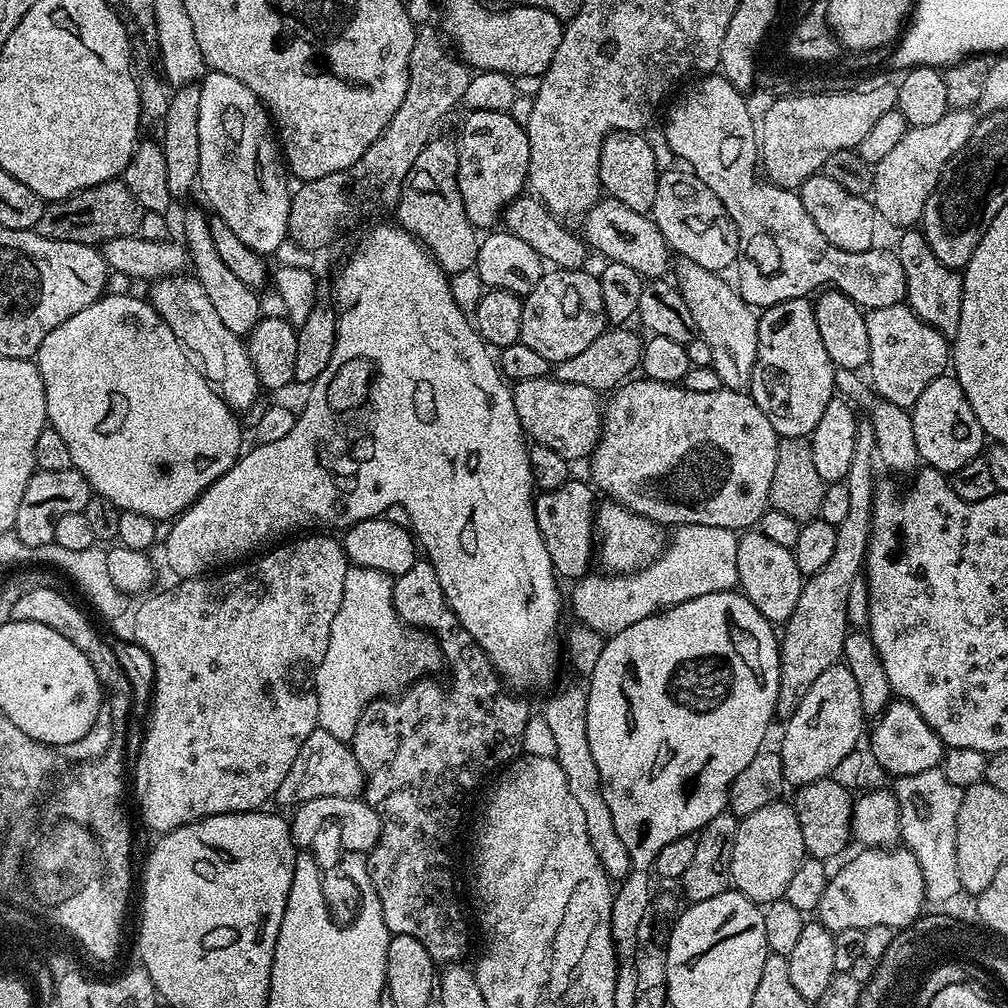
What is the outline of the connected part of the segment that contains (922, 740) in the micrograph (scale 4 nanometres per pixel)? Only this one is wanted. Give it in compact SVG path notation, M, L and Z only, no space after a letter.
M896 698L891 704L887 704L884 711L875 717L873 726L870 728L870 736L872 732L872 756L876 759L876 764L880 768L885 768L892 778L897 776L909 776L910 774L922 774L922 770L930 770L931 768L939 768L943 765L946 746L938 738L938 734L926 722L926 718L922 718L922 714L918 714L918 710L914 710L914 706L910 702Z

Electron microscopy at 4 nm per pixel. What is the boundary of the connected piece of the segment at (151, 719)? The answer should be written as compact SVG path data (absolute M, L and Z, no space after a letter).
M304 534L284 543L276 546L281 548L276 548L273 552L265 551L263 553L265 556L261 560L249 559L239 566L232 566L215 574L180 580L173 588L168 588L157 596L149 595L144 598L149 600L141 599L139 601L141 604L137 606L136 613L132 616L131 639L141 644L146 654L150 654L154 666L152 703L144 729L144 740L140 743L140 753L134 758L136 804L144 815L145 826L153 828L156 834L173 832L175 828L218 814L254 812L263 809L267 805L264 803L275 797L278 786L282 786L282 778L286 778L294 757L298 755L298 750L302 750L302 742L306 742L306 738L310 738L310 734L318 727L318 698L314 691L314 669L322 662L326 646L330 646L330 626L334 626L334 614L338 614L338 606L342 606L342 585L346 583L346 570L350 565L343 543L337 537L335 540L332 534Z

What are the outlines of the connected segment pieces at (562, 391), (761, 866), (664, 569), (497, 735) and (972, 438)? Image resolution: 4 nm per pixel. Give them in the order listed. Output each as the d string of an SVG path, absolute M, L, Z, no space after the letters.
M551 375L537 380L518 380L512 388L514 410L529 441L550 446L562 458L576 462L591 457L602 427L602 396L590 386L562 382Z
M777 802L762 806L762 810L754 810L754 814L740 820L730 862L731 887L754 903L766 906L783 897L786 886L790 886L790 878L794 878L804 859L802 826L798 826L798 814L791 803Z
M682 524L673 532L676 533L667 537L659 555L637 569L623 574L603 574L604 576L589 574L575 581L571 585L575 619L607 638L626 630L626 626L634 626L634 622L642 622L642 618L650 618L654 613L664 611L665 608L673 608L690 598L702 598L702 594L731 592L739 585L738 536L733 529Z
M417 559L416 564L410 570L406 570L404 576L395 577L392 586L392 601L396 607L396 613L402 617L405 624L431 632L436 637L436 641L440 643L440 650L446 661L446 672L448 668L448 688L443 688L436 678L421 678L391 698L381 698L370 702L364 707L362 718L358 718L358 726L352 735L350 747L364 775L363 799L367 800L382 822L382 834L372 851L366 856L368 873L370 874L370 882L378 894L378 902L382 902L382 918L386 922L389 933L392 936L410 934L410 938L418 938L418 942L422 942L422 946L426 946L426 950L430 950L430 958L436 961L437 965L447 966L461 959L460 955L463 954L464 947L468 944L468 924L464 921L464 912L460 909L459 898L456 897L456 880L452 877L452 843L456 840L456 831L459 830L460 819L464 816L464 795L474 791L483 776L490 775L492 771L495 773L497 770L503 769L509 762L517 759L524 743L524 731L530 709L528 709L527 702L520 697L523 695L506 687L500 675L496 673L496 668L490 662L490 658L482 650L482 646L478 646L478 642L474 638L470 638L470 634L464 629L462 622L458 622L454 610L448 605L442 594L442 586L438 586L434 566L429 564L427 559Z
M945 374L934 378L934 382L930 382L926 390L922 390L910 413L918 454L927 467L951 474L966 466L966 462L977 459L985 451L984 431L982 426L978 426L978 417L974 410L970 410L970 402L955 375Z

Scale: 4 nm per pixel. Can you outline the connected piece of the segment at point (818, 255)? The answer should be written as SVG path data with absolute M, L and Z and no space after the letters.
M704 74L697 80L700 81L685 94L684 100L678 101L669 110L668 121L664 124L664 140L669 150L678 159L685 160L690 171L706 182L714 194L718 194L722 206L726 206L730 218L736 223L740 245L734 273L740 279L738 291L741 298L753 308L763 310L778 302L811 297L817 290L831 286L835 291L846 294L846 298L853 300L861 310L905 303L908 294L906 274L895 251L888 249L887 252L881 246L857 252L838 250L838 246L834 246L834 242L830 242L826 234L814 226L810 214L806 214L806 206L802 206L799 195L793 189L780 188L777 184L765 182L758 175L758 124L755 119L752 121L752 112L744 101L745 93L735 88L722 74Z

